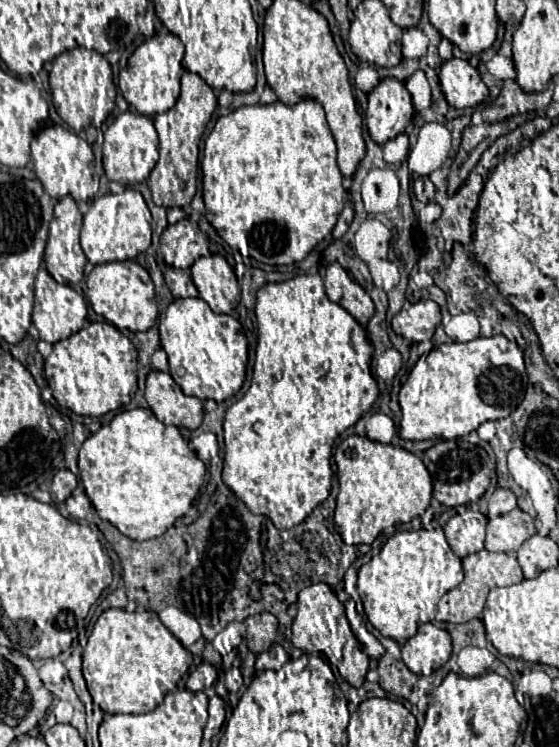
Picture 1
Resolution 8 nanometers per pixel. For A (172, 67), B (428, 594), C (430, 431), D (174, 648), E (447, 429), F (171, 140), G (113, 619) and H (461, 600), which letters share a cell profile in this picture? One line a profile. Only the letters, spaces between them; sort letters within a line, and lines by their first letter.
A
B
C E
D G
F
H

